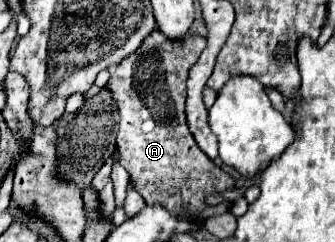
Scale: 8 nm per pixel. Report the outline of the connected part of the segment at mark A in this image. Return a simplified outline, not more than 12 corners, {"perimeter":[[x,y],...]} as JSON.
{"perimeter":[[155,30],[113,68],[119,164],[147,204],[203,226],[235,180],[187,128],[203,48]]}

